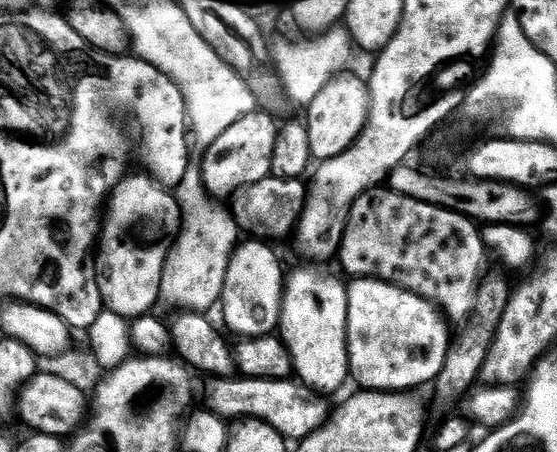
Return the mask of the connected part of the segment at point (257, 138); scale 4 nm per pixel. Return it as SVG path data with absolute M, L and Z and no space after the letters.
M256 110L242 117L229 129L225 130L214 144L205 148L202 157L202 181L211 196L233 197L245 187L256 185L260 181L271 178L273 169L273 150L280 134L276 119Z

